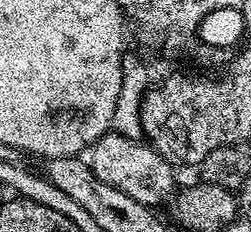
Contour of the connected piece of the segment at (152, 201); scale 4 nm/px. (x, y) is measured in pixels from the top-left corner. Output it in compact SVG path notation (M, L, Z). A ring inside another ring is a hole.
M114 133L102 135L90 148L89 162L93 173L97 173L105 185L113 185L121 189L121 193L129 193L133 201L141 201L149 208L159 209L163 202L164 206L176 194L176 168L163 159L153 146L139 139Z

